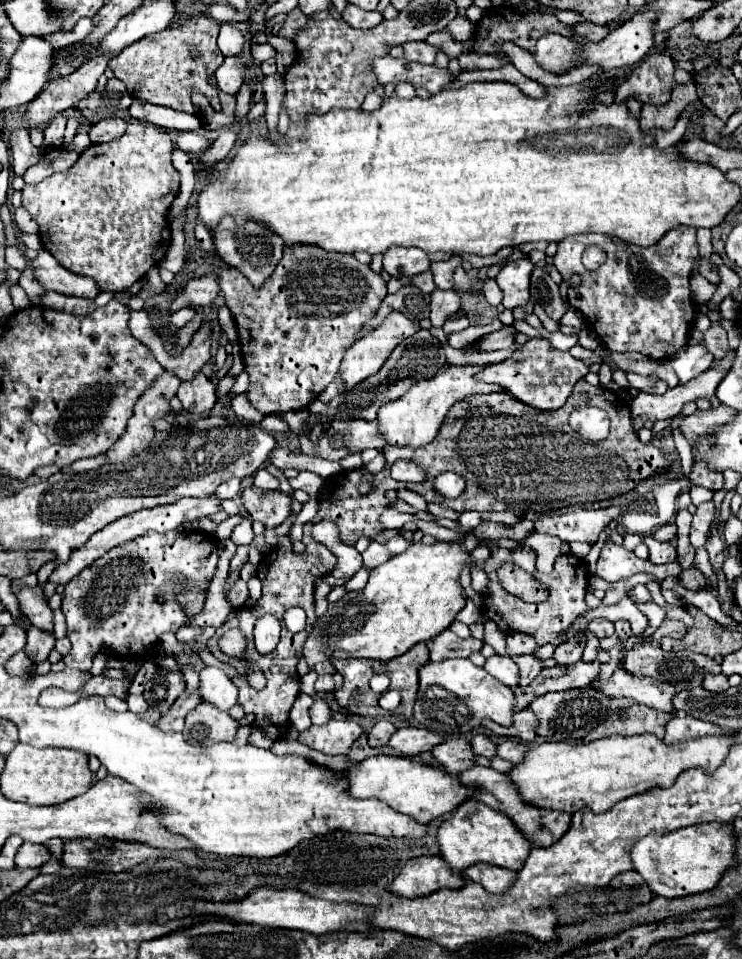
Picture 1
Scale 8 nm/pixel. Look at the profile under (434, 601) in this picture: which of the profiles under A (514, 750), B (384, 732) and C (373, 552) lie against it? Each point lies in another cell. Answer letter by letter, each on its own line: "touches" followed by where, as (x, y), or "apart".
A: apart
B: apart
C: touches (381, 564)

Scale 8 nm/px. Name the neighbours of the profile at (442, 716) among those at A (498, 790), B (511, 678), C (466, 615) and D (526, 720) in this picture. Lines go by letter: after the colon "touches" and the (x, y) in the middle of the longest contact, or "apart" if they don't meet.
A: apart
B: touches (496, 678)
C: apart
D: touches (498, 722)

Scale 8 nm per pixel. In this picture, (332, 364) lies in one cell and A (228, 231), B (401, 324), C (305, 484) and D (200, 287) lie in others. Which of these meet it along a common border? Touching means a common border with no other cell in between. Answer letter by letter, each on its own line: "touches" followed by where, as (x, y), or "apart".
A: touches (264, 280)
B: touches (338, 370)
C: apart
D: touches (207, 273)

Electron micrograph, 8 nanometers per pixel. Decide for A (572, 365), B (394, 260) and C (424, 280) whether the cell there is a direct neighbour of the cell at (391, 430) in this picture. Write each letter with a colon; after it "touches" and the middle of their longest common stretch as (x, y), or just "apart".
A: touches (487, 382)
B: apart
C: apart

